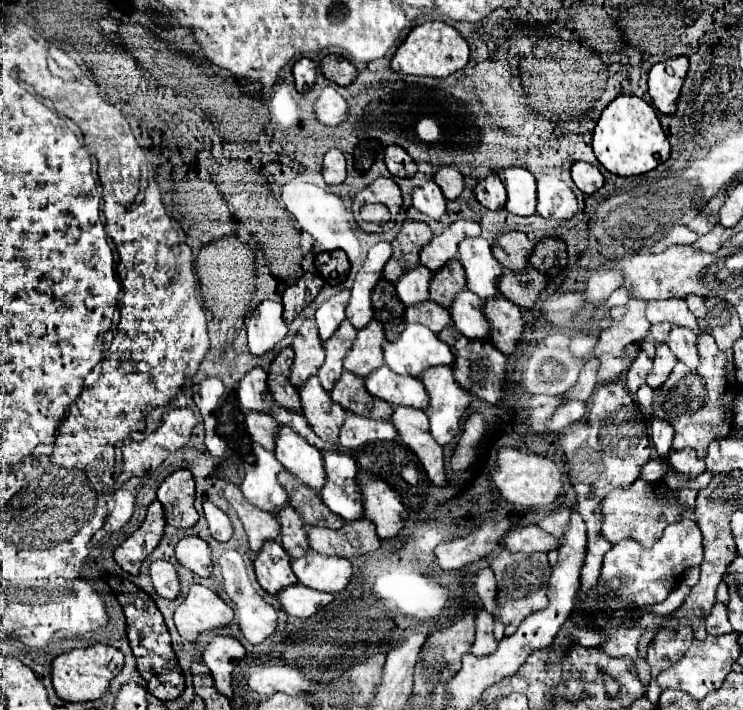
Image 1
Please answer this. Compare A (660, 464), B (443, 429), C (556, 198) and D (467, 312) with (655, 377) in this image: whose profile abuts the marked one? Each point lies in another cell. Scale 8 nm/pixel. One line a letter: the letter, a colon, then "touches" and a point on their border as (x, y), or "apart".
A: apart
B: apart
C: apart
D: apart

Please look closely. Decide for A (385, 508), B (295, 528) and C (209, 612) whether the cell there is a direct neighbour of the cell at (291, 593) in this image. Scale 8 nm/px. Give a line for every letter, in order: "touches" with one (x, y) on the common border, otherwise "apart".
A: apart
B: apart
C: apart

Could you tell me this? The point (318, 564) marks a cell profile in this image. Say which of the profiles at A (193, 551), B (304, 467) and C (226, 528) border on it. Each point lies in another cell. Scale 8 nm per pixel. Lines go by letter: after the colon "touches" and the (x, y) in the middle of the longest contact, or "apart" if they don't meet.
A: apart
B: apart
C: apart

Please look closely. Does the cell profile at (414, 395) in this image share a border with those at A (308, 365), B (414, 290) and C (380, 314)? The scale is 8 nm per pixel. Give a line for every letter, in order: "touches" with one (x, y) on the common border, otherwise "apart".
A: apart
B: apart
C: apart

